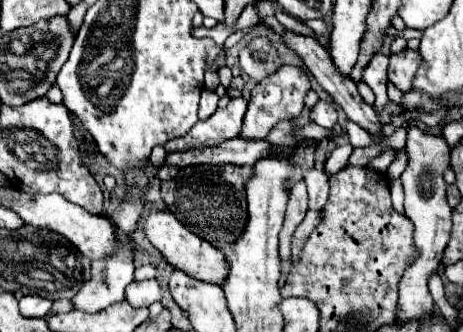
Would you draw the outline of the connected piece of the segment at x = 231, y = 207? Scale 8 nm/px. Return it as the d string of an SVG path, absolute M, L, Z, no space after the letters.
M239 165L183 167L177 177L161 183L161 199L191 233L209 243L235 243L247 225L245 185L253 175L253 167Z

